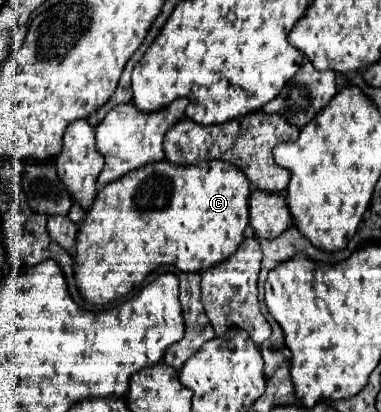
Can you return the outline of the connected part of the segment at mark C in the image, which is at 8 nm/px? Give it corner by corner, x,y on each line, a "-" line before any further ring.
160,160
160,162
152,162
146,164
142,168
136,168
132,172
128,172
128,176
122,176
120,180
114,180
112,184
104,186
94,204
88,208
84,222
80,224
80,232
76,238
76,286
80,290
80,294
92,302
92,304
104,304
110,300
116,300
124,294
128,294
134,286
138,286
154,268
158,268
160,264
174,264
180,272
200,272
206,268
212,268
216,264
220,264
222,260
226,260
228,256
232,256
232,252
236,252
236,248
242,244
244,240
244,228
248,226
248,198
250,198
250,182
244,176
244,172
240,172
240,168
222,162
222,160
206,160
200,164
192,164
192,166
176,166
170,164
168,160

